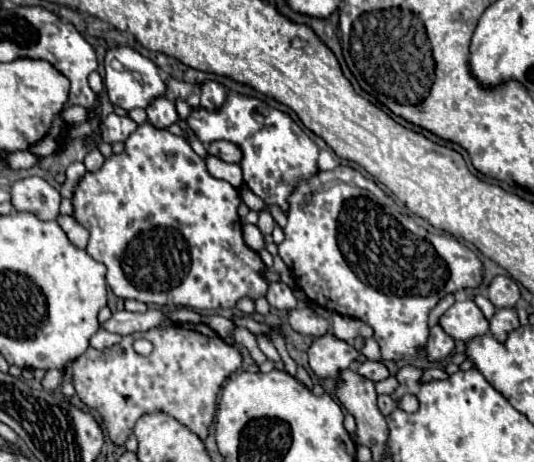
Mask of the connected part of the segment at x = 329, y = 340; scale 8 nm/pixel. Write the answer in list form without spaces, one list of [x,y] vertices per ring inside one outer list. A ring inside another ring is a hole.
[[[326,334],[312,342],[308,348],[308,362],[312,372],[318,378],[336,378],[340,380],[340,372],[346,370],[352,362],[356,362],[358,350],[348,342]]]

